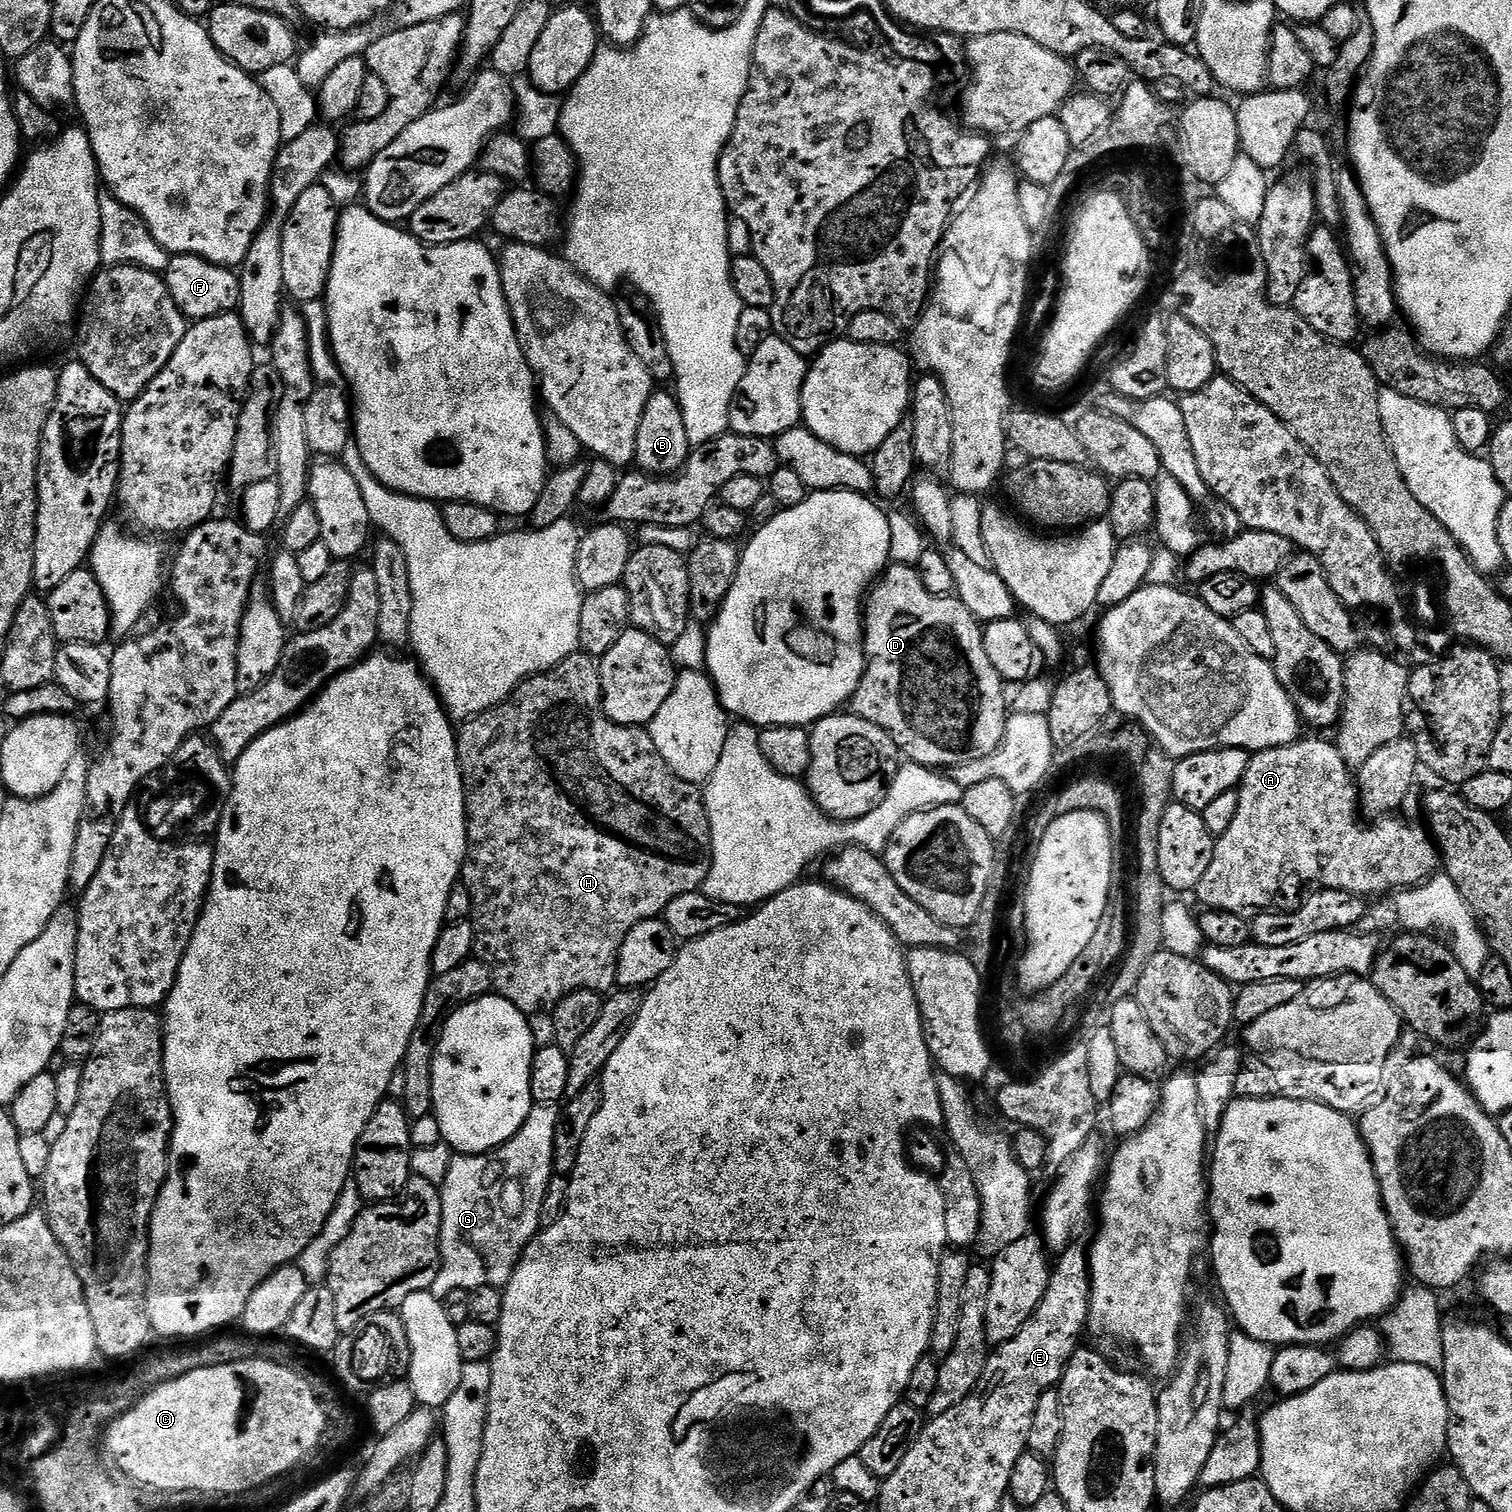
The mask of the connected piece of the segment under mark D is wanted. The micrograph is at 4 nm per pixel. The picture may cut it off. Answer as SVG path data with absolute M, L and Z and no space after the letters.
M889 563L871 585L862 608L864 621L865 666L862 682L852 695L850 708L855 715L878 726L892 739L905 761L939 769L939 764L953 766L986 758L1003 741L1009 710L1003 686L1005 680L990 663L984 645L981 621L966 610L955 595L930 594L922 586L915 567Z

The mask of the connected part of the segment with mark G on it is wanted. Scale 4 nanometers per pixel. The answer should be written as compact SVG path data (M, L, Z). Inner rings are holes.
M535 1105L518 1134L501 1148L480 1156L453 1155L449 1173L439 1187L442 1198L440 1259L468 1264L460 1276L469 1289L478 1286L503 1289L526 1246L541 1231L542 1198L546 1198L546 1186L554 1175L554 1130L560 1114L557 1105Z

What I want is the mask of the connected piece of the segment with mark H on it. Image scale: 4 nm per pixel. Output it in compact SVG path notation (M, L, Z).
M579 650L570 653L558 666L519 684L501 704L465 720L456 733L460 773L464 779L464 809L468 815L468 853L464 859L462 882L470 890L471 922L474 930L475 959L490 966L492 987L525 1016L551 1013L566 994L574 990L594 990L608 994L617 987L618 954L626 934L643 920L663 917L666 906L681 894L703 889L712 865L710 818L704 805L703 791L686 782L666 766L658 754L651 731L644 726L615 724L604 713L604 695L600 689L600 666L595 656Z

